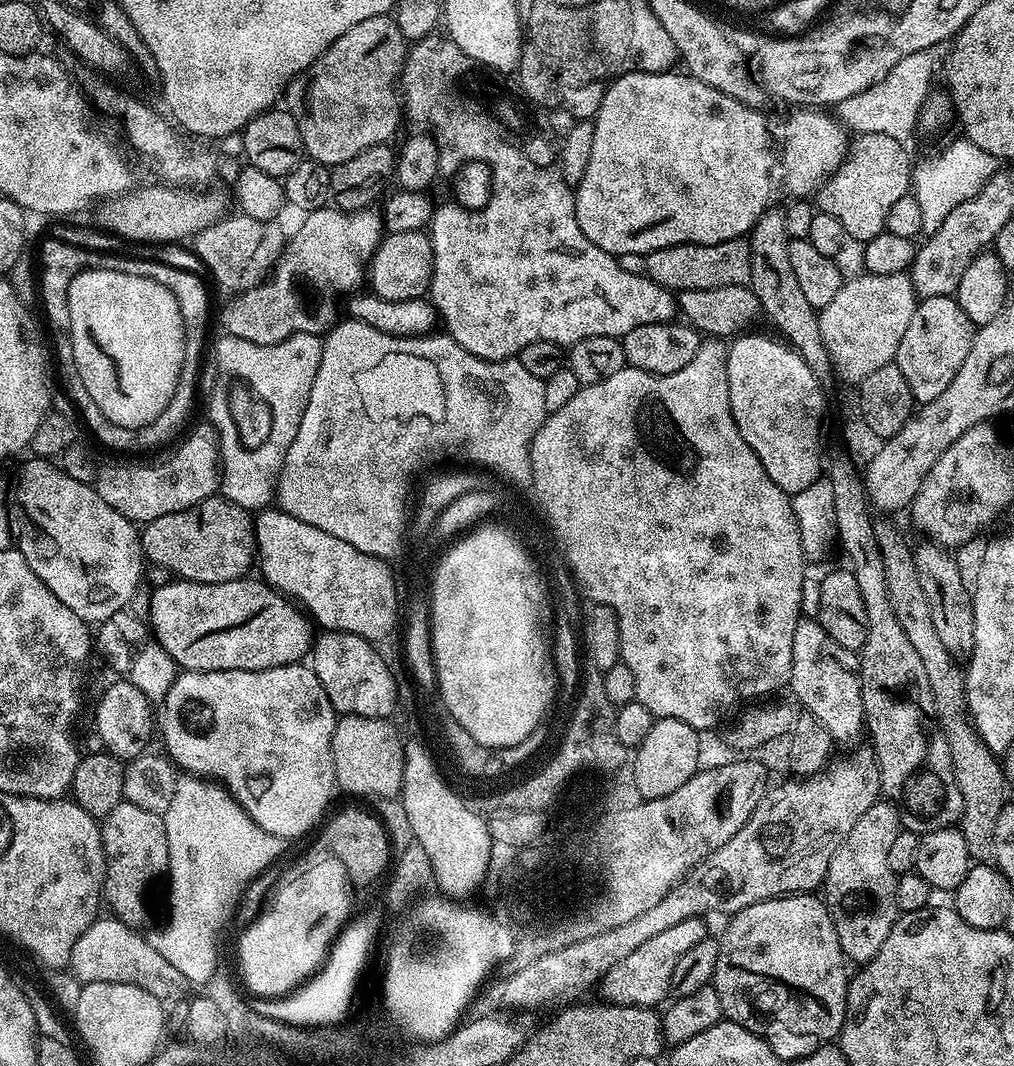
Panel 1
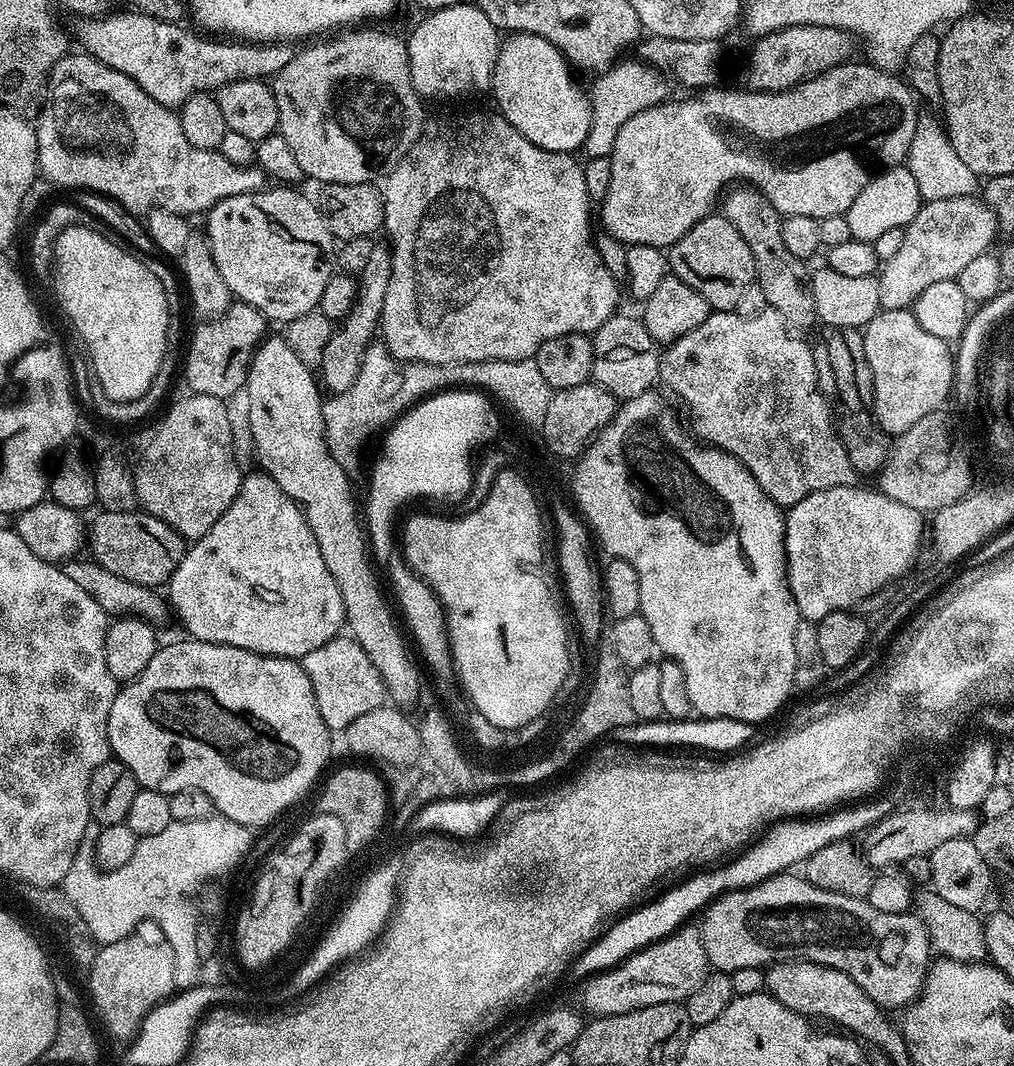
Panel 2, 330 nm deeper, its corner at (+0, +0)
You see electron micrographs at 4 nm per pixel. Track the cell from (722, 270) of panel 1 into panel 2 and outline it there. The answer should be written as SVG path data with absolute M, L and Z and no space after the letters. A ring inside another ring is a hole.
M713 214L699 220L693 228L686 230L686 234L682 234L682 238L678 238L678 242L670 245L666 255L671 275L686 282L686 286L694 286L694 290L698 290L698 294L706 298L709 309L718 312L739 309L744 295L750 290L753 291L756 278L754 254L750 254L750 246L746 246L742 234L738 234L738 226L734 226L734 222L727 220L723 214Z

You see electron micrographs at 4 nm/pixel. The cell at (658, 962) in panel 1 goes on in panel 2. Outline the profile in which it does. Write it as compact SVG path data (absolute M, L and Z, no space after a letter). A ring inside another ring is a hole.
M792 875L772 876L749 888L727 892L717 896L703 909L704 921L698 924L698 931L709 965L715 971L730 974L734 970L764 968L774 964L821 964L842 970L842 974L858 982L861 990L885 1010L904 1010L915 1004L924 990L928 969L934 960L934 941L919 915L911 911L885 914L883 910L874 910L867 899L822 890L806 882L803 875Z

